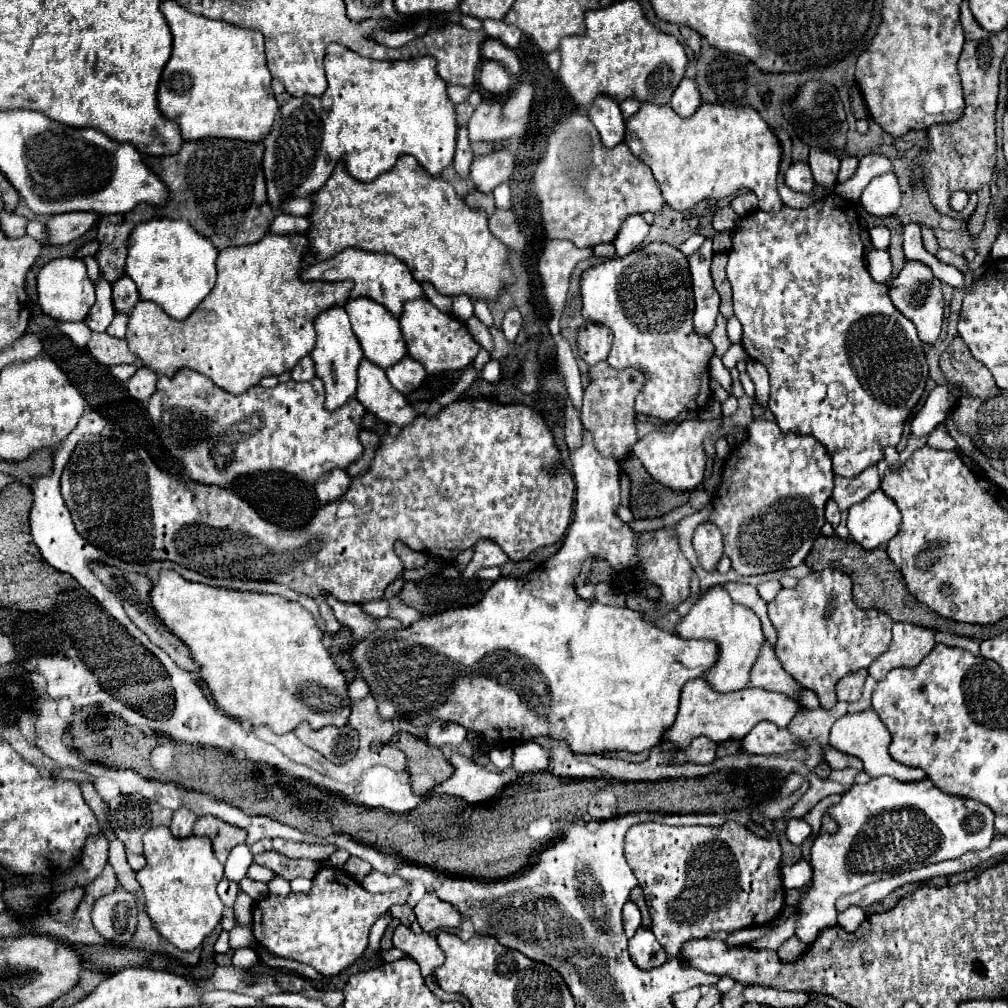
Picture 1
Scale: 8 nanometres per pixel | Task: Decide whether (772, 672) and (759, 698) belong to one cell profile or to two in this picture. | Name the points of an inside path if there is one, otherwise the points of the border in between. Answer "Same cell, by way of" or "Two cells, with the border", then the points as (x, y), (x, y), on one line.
Two cells, with the border (749, 686), (760, 689), (767, 689), (776, 693), (783, 693), (784, 695), (794, 698), (797, 702), (799, 702)

